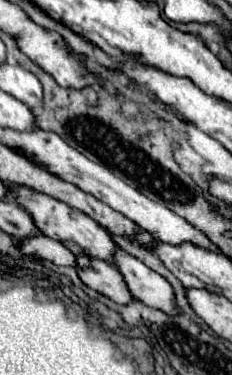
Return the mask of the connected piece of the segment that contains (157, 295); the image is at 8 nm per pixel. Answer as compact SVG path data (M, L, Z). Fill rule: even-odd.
M124 252L116 254L114 264L122 272L136 300L144 302L150 308L158 308L158 310L164 310L166 314L176 316L176 298L168 280L164 280L160 274L156 274L154 270L144 266L140 260Z

